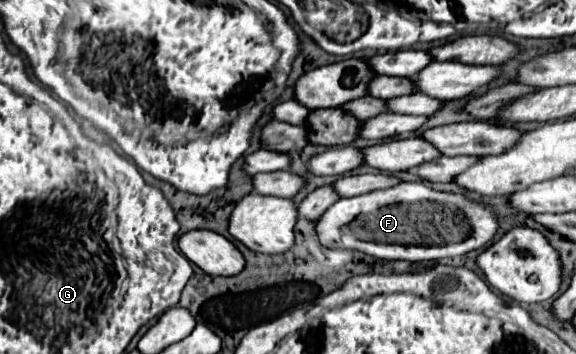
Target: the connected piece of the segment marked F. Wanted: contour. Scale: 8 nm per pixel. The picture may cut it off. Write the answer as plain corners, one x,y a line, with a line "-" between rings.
399,183
395,187
377,189
365,195
335,201
323,217
315,221
319,241
331,249
351,249
371,255
381,261
437,261
447,257
465,255
473,249
483,249
497,231
497,219
487,205
469,201
457,193
441,193
425,187
423,183

